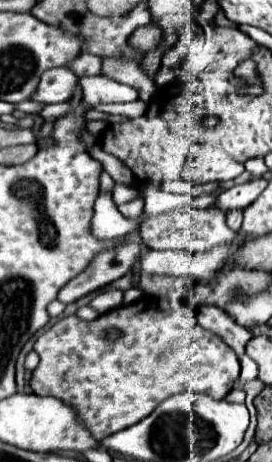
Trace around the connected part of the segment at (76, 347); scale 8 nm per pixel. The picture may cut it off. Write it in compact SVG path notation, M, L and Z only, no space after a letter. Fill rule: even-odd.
M142 296L140 300L118 306L92 322L84 322L76 316L62 318L36 340L34 350L40 356L40 364L30 378L34 394L54 396L66 404L72 404L96 440L136 424L148 416L148 412L152 412L162 400L184 390L204 392L214 396L214 400L222 400L232 390L240 374L238 356L218 336L200 328L192 302L170 302L158 300L156 296ZM108 328L118 328L122 336L114 342L106 340L104 330Z

